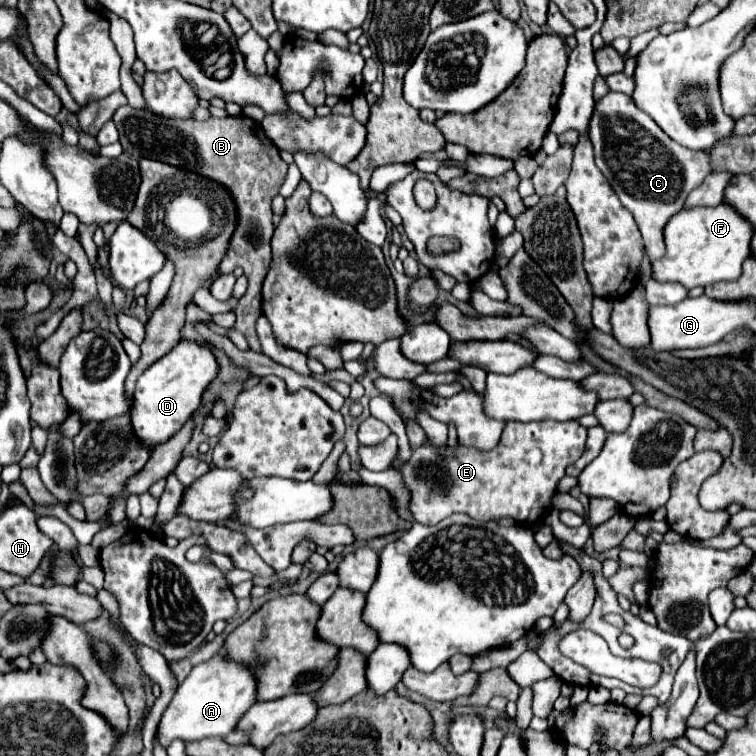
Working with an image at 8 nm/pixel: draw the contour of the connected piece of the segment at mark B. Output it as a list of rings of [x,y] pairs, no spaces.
[[[125,105],[113,115],[113,121],[119,129],[119,143],[125,151],[193,171],[201,177],[207,177],[223,185],[229,191],[229,195],[233,195],[233,201],[237,203],[235,231],[241,231],[241,245],[231,245],[221,263],[221,271],[231,273],[237,265],[243,267],[249,283],[246,293],[239,299],[236,307],[240,313],[237,313],[235,329],[247,337],[251,351],[261,351],[259,339],[255,335],[255,321],[261,315],[261,288],[271,263],[269,243],[275,229],[271,219],[271,199],[279,193],[279,187],[285,181],[289,167],[281,159],[279,149],[273,147],[265,133],[261,133],[261,125],[245,115],[205,121],[165,119],[153,115],[147,109],[133,109]]]

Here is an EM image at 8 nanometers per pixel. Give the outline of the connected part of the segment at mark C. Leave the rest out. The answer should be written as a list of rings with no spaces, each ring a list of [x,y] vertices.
[[[609,91],[595,103],[589,139],[595,149],[597,167],[639,225],[649,261],[661,259],[665,255],[665,223],[683,209],[687,195],[713,171],[709,167],[709,151],[691,151],[677,145],[629,95],[615,91]]]

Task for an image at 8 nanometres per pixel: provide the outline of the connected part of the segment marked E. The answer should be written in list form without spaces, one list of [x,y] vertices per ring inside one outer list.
[[[508,421],[499,445],[491,451],[477,451],[475,447],[465,447],[461,443],[457,447],[437,447],[427,441],[421,447],[411,449],[409,461],[399,461],[399,457],[395,457],[391,467],[401,471],[403,483],[411,493],[409,511],[421,525],[437,525],[453,513],[467,513],[479,521],[509,517],[517,525],[533,529],[533,525],[541,523],[551,511],[557,483],[566,475],[567,465],[581,457],[585,439],[587,429],[577,421]]]

